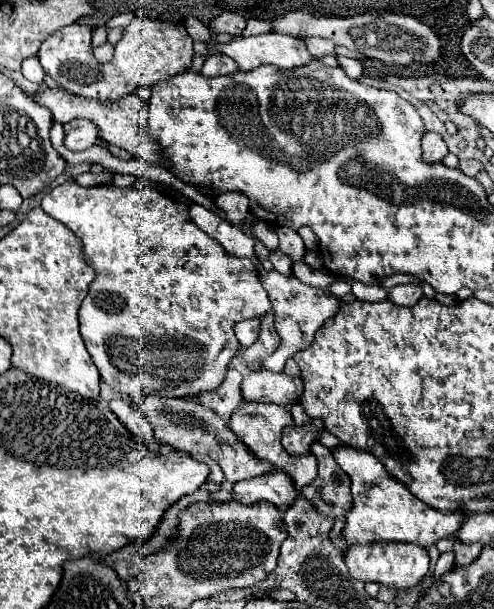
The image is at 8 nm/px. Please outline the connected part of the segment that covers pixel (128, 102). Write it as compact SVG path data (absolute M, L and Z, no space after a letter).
M54 86L54 88L44 88L42 92L36 92L36 94L30 94L28 96L32 100L36 100L38 104L46 106L50 112L52 112L52 118L56 122L70 122L74 118L86 118L90 122L94 122L98 126L98 134L102 140L110 142L112 146L118 146L118 148L124 148L132 154L136 154L138 158L142 160L148 160L148 162L158 162L160 156L158 156L158 146L154 142L150 142L150 138L146 138L142 134L142 122L146 118L146 102L142 98L138 98L136 94L130 94L126 98L120 98L120 100L114 100L114 102L102 102L102 100L94 100L94 98L82 98L82 96L74 96L66 90L62 90L60 86Z

